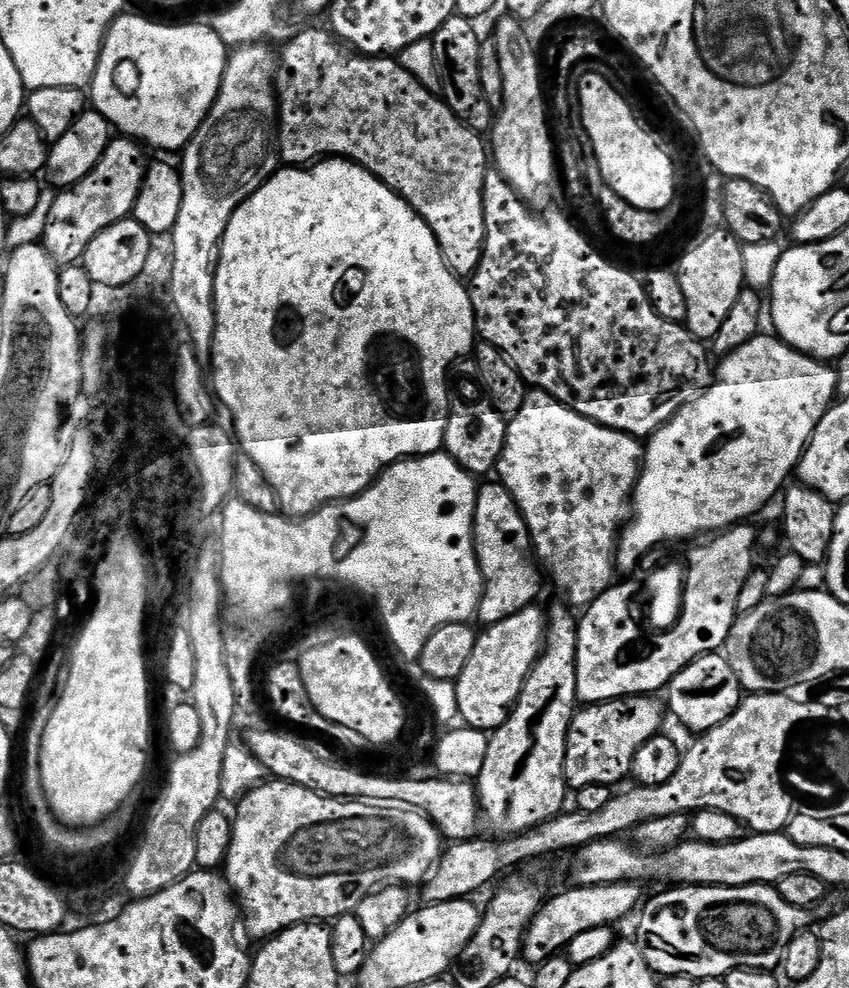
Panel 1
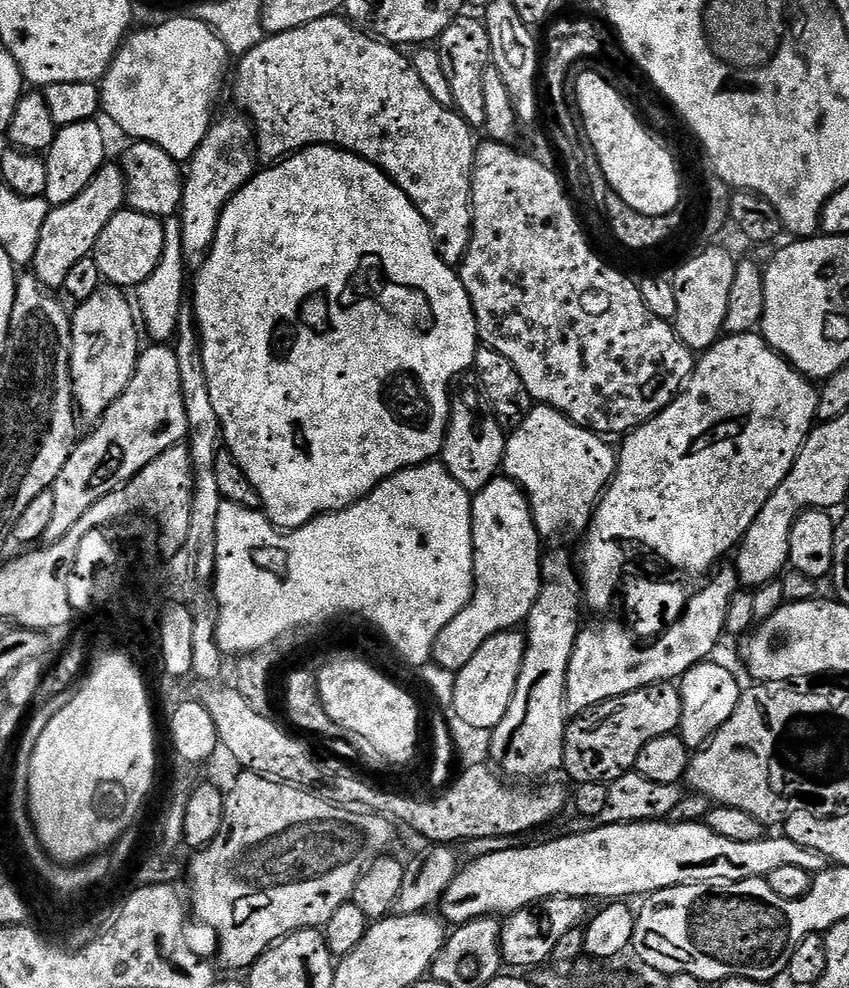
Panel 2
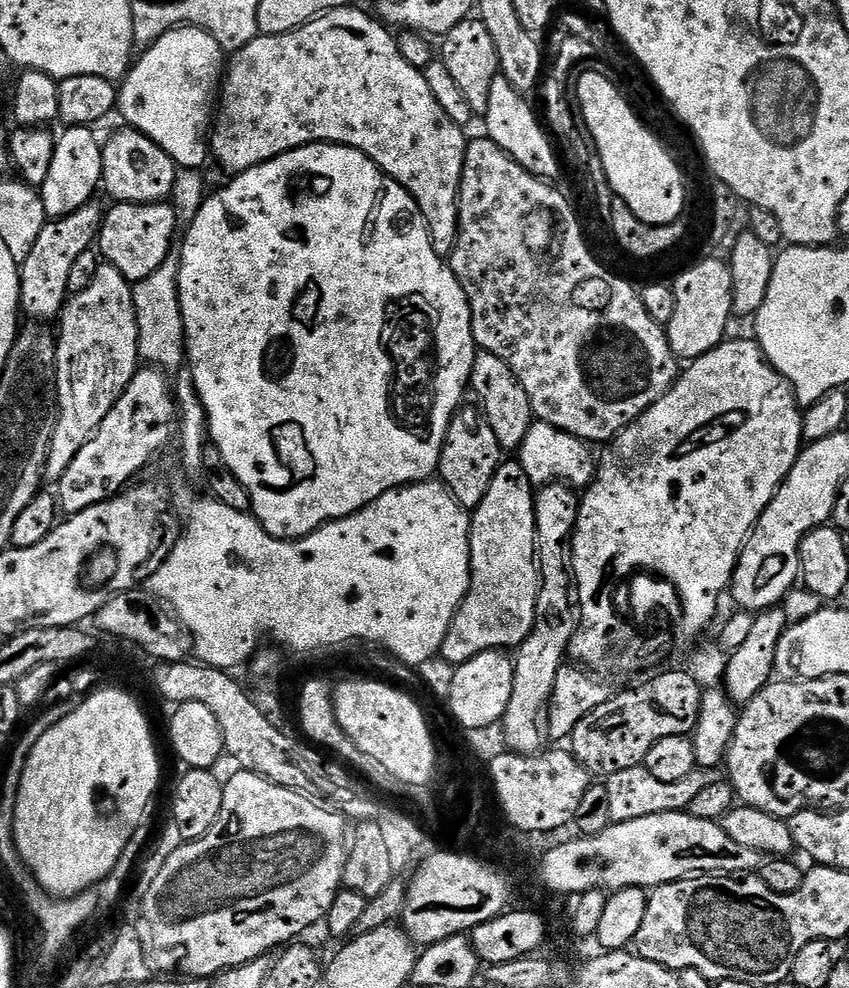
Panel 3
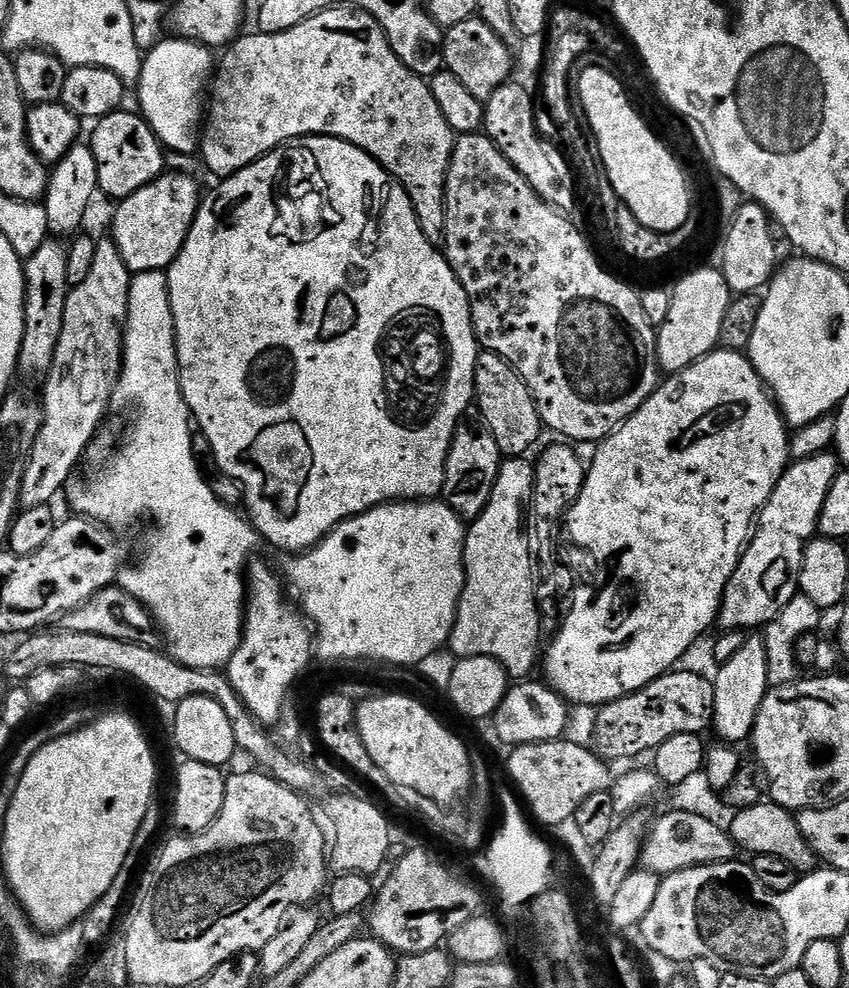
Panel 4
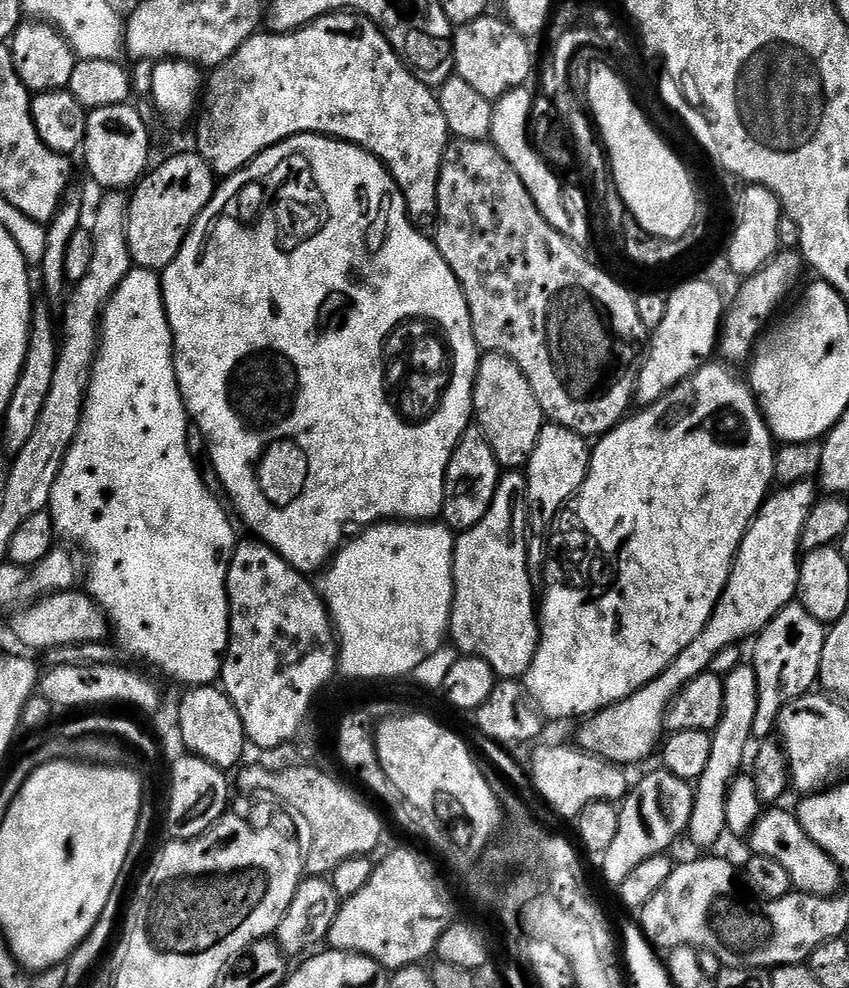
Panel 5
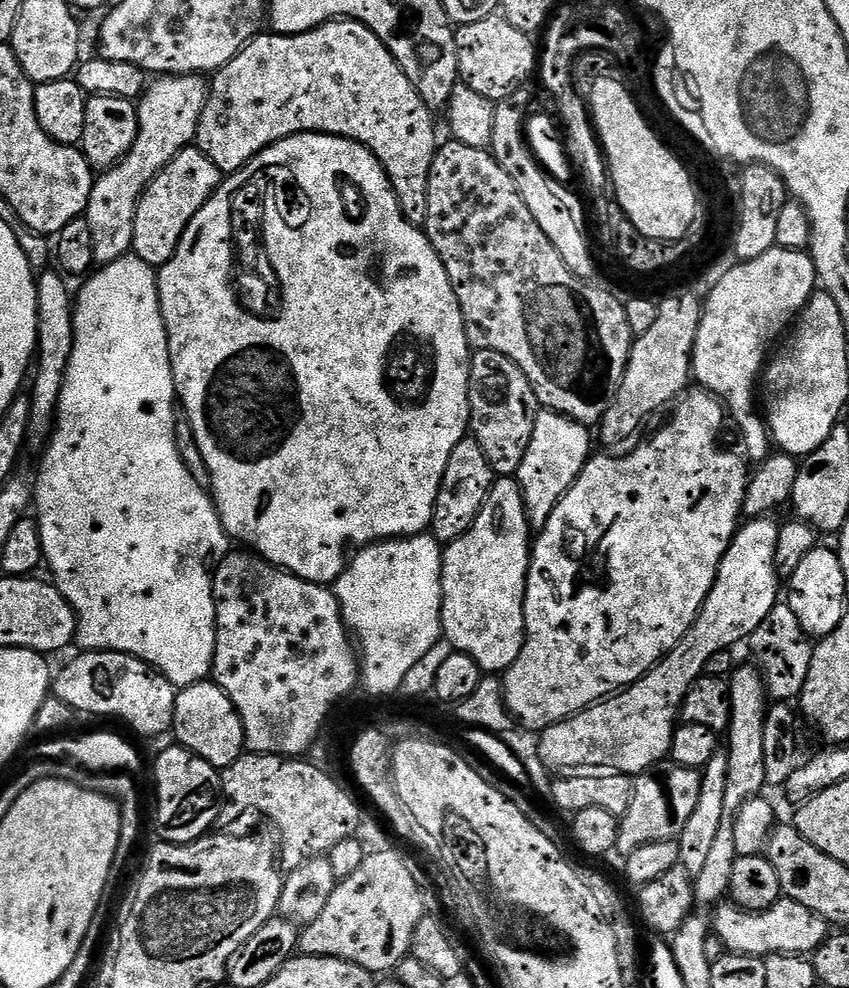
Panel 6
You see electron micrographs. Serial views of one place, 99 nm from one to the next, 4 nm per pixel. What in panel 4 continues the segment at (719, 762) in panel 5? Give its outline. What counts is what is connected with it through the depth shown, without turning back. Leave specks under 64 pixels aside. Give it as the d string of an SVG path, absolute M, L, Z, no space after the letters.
M752 634L745 639L742 650L730 658L730 662L719 665L720 673L714 676L714 718L712 728L720 735L719 739L729 746L740 746L747 741L754 730L754 722L758 718L758 710L762 702L768 696L770 685L767 678L767 650L764 645L764 637L760 634Z

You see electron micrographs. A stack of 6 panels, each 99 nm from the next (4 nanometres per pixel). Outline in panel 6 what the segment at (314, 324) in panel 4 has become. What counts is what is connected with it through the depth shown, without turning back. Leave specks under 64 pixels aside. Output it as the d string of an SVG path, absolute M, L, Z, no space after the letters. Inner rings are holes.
M314 132L287 136L272 145L272 149L280 154L282 162L302 158L304 166L304 208L288 208L286 202L278 202L276 190L268 202L268 236L272 236L272 256L276 256L276 268L280 268L280 276L284 276L284 288L288 288L288 308L292 308L292 312L288 312L288 320L284 320L284 324L260 324L260 320L248 320L248 316L236 308L236 300L232 300L232 292L228 292L228 254L176 252L170 262L158 269L160 313L168 335L176 395L183 415L194 430L198 450L202 450L202 458L206 458L206 466L210 466L210 495L224 531L233 541L241 540L244 543L241 545L247 546L261 560L267 560L293 576L309 580L311 584L332 586L344 573L344 547L347 544L367 546L385 540L418 536L431 529L436 499L450 462L450 454L454 454L454 446L466 438L465 425L470 420L473 349L468 342L458 298L438 254L427 235L402 214L392 183L370 149L342 136L325 136ZM340 180L349 180L364 191L364 200L368 205L361 220L355 220L348 213Z

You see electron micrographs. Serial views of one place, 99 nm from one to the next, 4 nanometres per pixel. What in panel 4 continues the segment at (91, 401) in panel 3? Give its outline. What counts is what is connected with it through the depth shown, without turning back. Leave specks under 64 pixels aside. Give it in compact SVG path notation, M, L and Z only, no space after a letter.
M110 238L97 239L94 262L90 275L82 286L71 289L66 298L66 318L62 322L62 338L58 338L58 350L54 350L52 369L48 379L43 381L44 421L38 430L38 438L32 447L28 465L22 478L20 508L33 508L52 504L55 496L65 491L73 479L72 471L85 459L88 445L101 431L104 411L112 404L112 391L120 377L120 366L124 362L124 319L128 316L128 291L132 285L133 273L128 271L118 246Z

